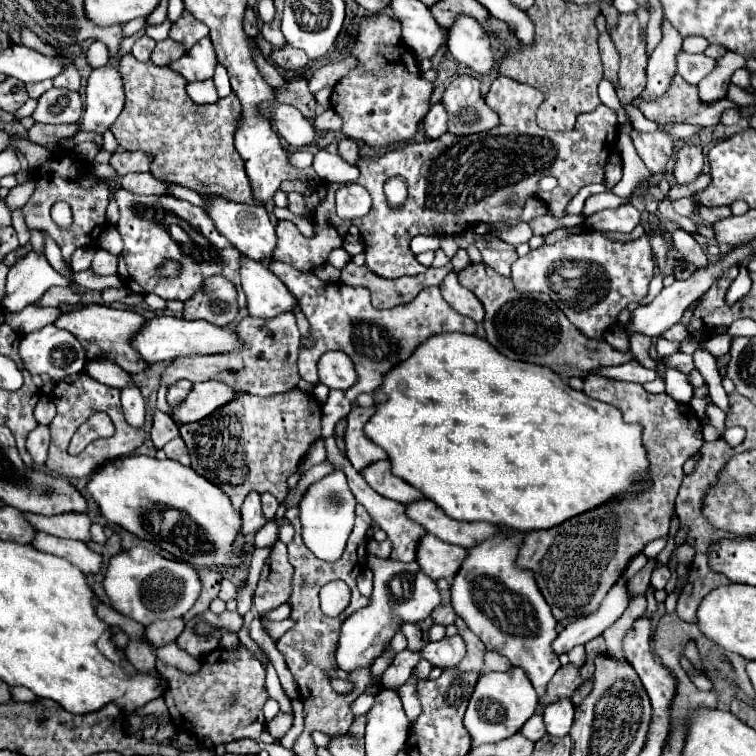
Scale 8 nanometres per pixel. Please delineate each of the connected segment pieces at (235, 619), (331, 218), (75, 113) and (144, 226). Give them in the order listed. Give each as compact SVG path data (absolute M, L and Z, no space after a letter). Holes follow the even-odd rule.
M210 609L192 617L176 643L192 657L200 659L208 651L214 651L224 633L238 633L244 627L244 619L236 611L224 611L220 615Z
M328 185L328 197L316 207L314 211L314 227L316 227L316 235L306 239L294 223L290 221L280 221L278 227L276 227L276 235L278 235L278 245L276 245L276 261L282 261L282 263L288 263L300 271L312 271L314 267L320 267L326 263L326 257L332 249L340 247L342 245L342 239L340 237L340 217L336 213L336 199L334 199L334 193L336 193L338 185Z
M50 89L38 99L38 107L32 113L36 123L76 123L82 117L82 99L68 89Z
M122 187L116 191L116 203L120 207L120 219L116 223L118 233L122 235L122 263L118 277L134 293L146 295L156 293L158 297L170 301L186 301L200 289L206 277L224 275L238 289L238 305L246 307L246 295L240 287L240 251L224 235L218 233L214 221L202 207L196 207L188 201L178 201L176 197L144 197L128 195ZM164 261L180 263L180 275L166 279L158 275L158 267Z

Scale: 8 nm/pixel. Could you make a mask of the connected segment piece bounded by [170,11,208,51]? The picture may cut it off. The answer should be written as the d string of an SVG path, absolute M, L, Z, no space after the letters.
M184 11L182 17L170 29L170 39L182 43L184 51L188 51L206 35L208 35L208 27L204 27L204 23L200 23L198 19L194 19L190 11Z

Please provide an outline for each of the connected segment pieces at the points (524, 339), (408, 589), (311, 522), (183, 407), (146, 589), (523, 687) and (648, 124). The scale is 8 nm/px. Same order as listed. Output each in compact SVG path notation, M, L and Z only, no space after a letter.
M472 263L458 273L458 281L462 287L470 289L484 305L484 329L486 339L492 347L496 347L502 355L526 363L548 365L552 363L572 363L572 367L582 367L584 371L608 365L622 365L634 361L632 351L618 351L606 341L588 339L582 335L564 313L552 303L552 299L544 293L516 293L510 277L502 277L492 271L486 263Z
M370 555L368 557L368 569L374 575L374 593L372 593L372 601L368 607L356 611L352 617L348 617L342 625L340 631L340 643L338 643L338 651L336 651L336 661L338 667L344 671L354 671L358 667L368 667L384 649L384 645L388 645L394 637L392 631L396 631L402 623L406 621L422 621L424 617L428 617L440 603L442 603L442 595L440 589L436 585L434 579L430 579L428 575L424 575L418 567L416 571L406 571L406 577L400 577L400 571L394 575L398 575L398 585L392 591L388 587L388 575L392 575L388 571L388 567L406 567L400 561L392 561L392 559L380 559Z
M336 469L330 475L322 477L320 481L312 483L300 503L300 523L302 523L302 539L304 545L310 547L310 551L320 557L322 561L336 561L342 556L349 535L354 527L354 511L356 511L356 499L346 483L344 471Z
M204 381L202 385L192 387L188 399L184 403L180 403L178 407L174 407L172 415L180 423L200 421L206 415L210 415L212 411L216 411L218 407L236 399L236 395L238 395L238 391L228 387L222 381Z
M136 546L110 559L104 589L118 613L148 625L152 619L176 619L186 615L186 611L196 603L202 587L196 569L188 563L170 561L147 547Z
M512 667L506 673L492 673L492 671L484 673L476 683L476 689L470 697L464 715L464 727L472 737L472 747L478 747L482 743L498 743L502 739L512 737L534 715L536 707L538 707L536 689L526 679L524 671L520 671L520 667Z
M628 103L628 105L624 105L624 109L626 109L626 113L630 115L630 119L632 119L632 125L638 129L638 131L654 131L658 125L654 123L654 121L648 121L636 107L632 107L632 103Z

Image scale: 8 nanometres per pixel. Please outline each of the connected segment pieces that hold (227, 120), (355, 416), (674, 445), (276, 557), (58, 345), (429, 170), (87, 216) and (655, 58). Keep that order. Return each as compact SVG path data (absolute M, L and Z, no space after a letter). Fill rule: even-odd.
M132 53L124 55L120 61L120 73L124 79L124 93L126 93L126 107L122 109L120 117L112 123L110 131L114 133L118 145L122 145L128 151L146 151L150 153L152 167L150 173L158 179L178 183L182 187L188 187L200 195L214 195L230 199L234 203L246 203L246 205L260 205L254 199L250 179L244 173L244 163L234 149L234 129L238 123L240 113L240 101L236 95L228 95L226 99L218 99L212 105L198 105L194 103L186 93L186 79L176 73L170 67L156 67L152 61L140 63Z
M376 405L356 407L348 413L348 427L346 427L346 437L344 437L346 457L356 471L366 469L370 463L388 459L388 453L364 435L364 425L370 421L374 413L376 413Z
M588 375L588 379L584 379L584 393L620 409L624 421L644 427L642 441L650 457L652 487L640 495L596 507L596 511L552 527L552 531L530 531L524 535L526 539L522 539L516 565L534 573L538 589L558 621L596 611L608 589L620 579L626 565L642 553L646 543L668 535L674 499L684 475L682 465L704 443L702 425L692 407L676 403L666 393L652 395L638 383L612 381L600 375Z
M278 541L260 573L260 583L254 595L254 609L258 613L272 611L288 601L292 593L292 573L294 567L288 563L286 545Z
M46 325L40 331L32 331L24 335L20 343L20 357L26 365L26 369L32 375L50 375L52 379L62 379L66 375L80 373L86 367L86 351L78 343L78 339L64 329L58 329L56 325Z
M498 77L490 93L486 95L486 103L498 111L500 115L500 125L496 129L490 129L486 133L476 133L468 137L456 137L444 133L440 139L434 139L432 143L410 143L398 149L392 149L384 155L378 157L366 157L362 155L356 165L360 169L358 185L366 187L368 193L372 195L372 209L366 217L354 219L352 223L358 225L364 241L366 241L366 261L364 265L368 271L376 273L378 277L384 279L398 279L402 275L418 275L424 273L426 266L418 263L414 253L410 251L410 241L416 235L454 235L454 233L464 233L472 225L484 221L484 223L498 223L502 219L516 219L522 213L522 203L526 197L536 195L540 197L546 205L548 211L560 219L566 215L566 207L570 199L590 183L604 183L604 167L606 161L612 153L614 147L614 137L618 133L618 121L614 119L614 111L610 111L606 105L598 105L596 111L592 113L582 113L578 115L576 127L568 133L550 133L544 131L536 125L536 109L544 101L544 95L536 91L534 87L516 83L508 77ZM542 175L550 175L558 179L558 185L552 191L542 191L538 187L538 181ZM390 177L404 177L408 185L408 197L404 207L390 207L384 195L384 183ZM512 195L518 197L518 201L512 201Z
M56 151L52 153L52 157L40 167L36 169L34 177L36 177L36 189L30 197L30 201L22 207L22 215L24 221L28 225L28 229L36 229L40 233L48 233L60 247L64 259L68 261L70 255L80 249L80 247L94 247L98 243L98 237L102 233L102 229L106 227L106 205L108 205L108 189L106 183L102 179L96 181L94 187L86 189L80 185L80 181L88 175L82 169L86 169L86 163L76 157L72 151ZM56 201L66 201L72 209L72 225L68 229L58 227L52 217L50 217L50 207Z
M664 19L662 21L662 41L648 59L648 87L638 99L632 101L636 107L642 97L660 97L660 93L668 89L670 77L676 73L674 57L680 49L682 49L680 33Z

